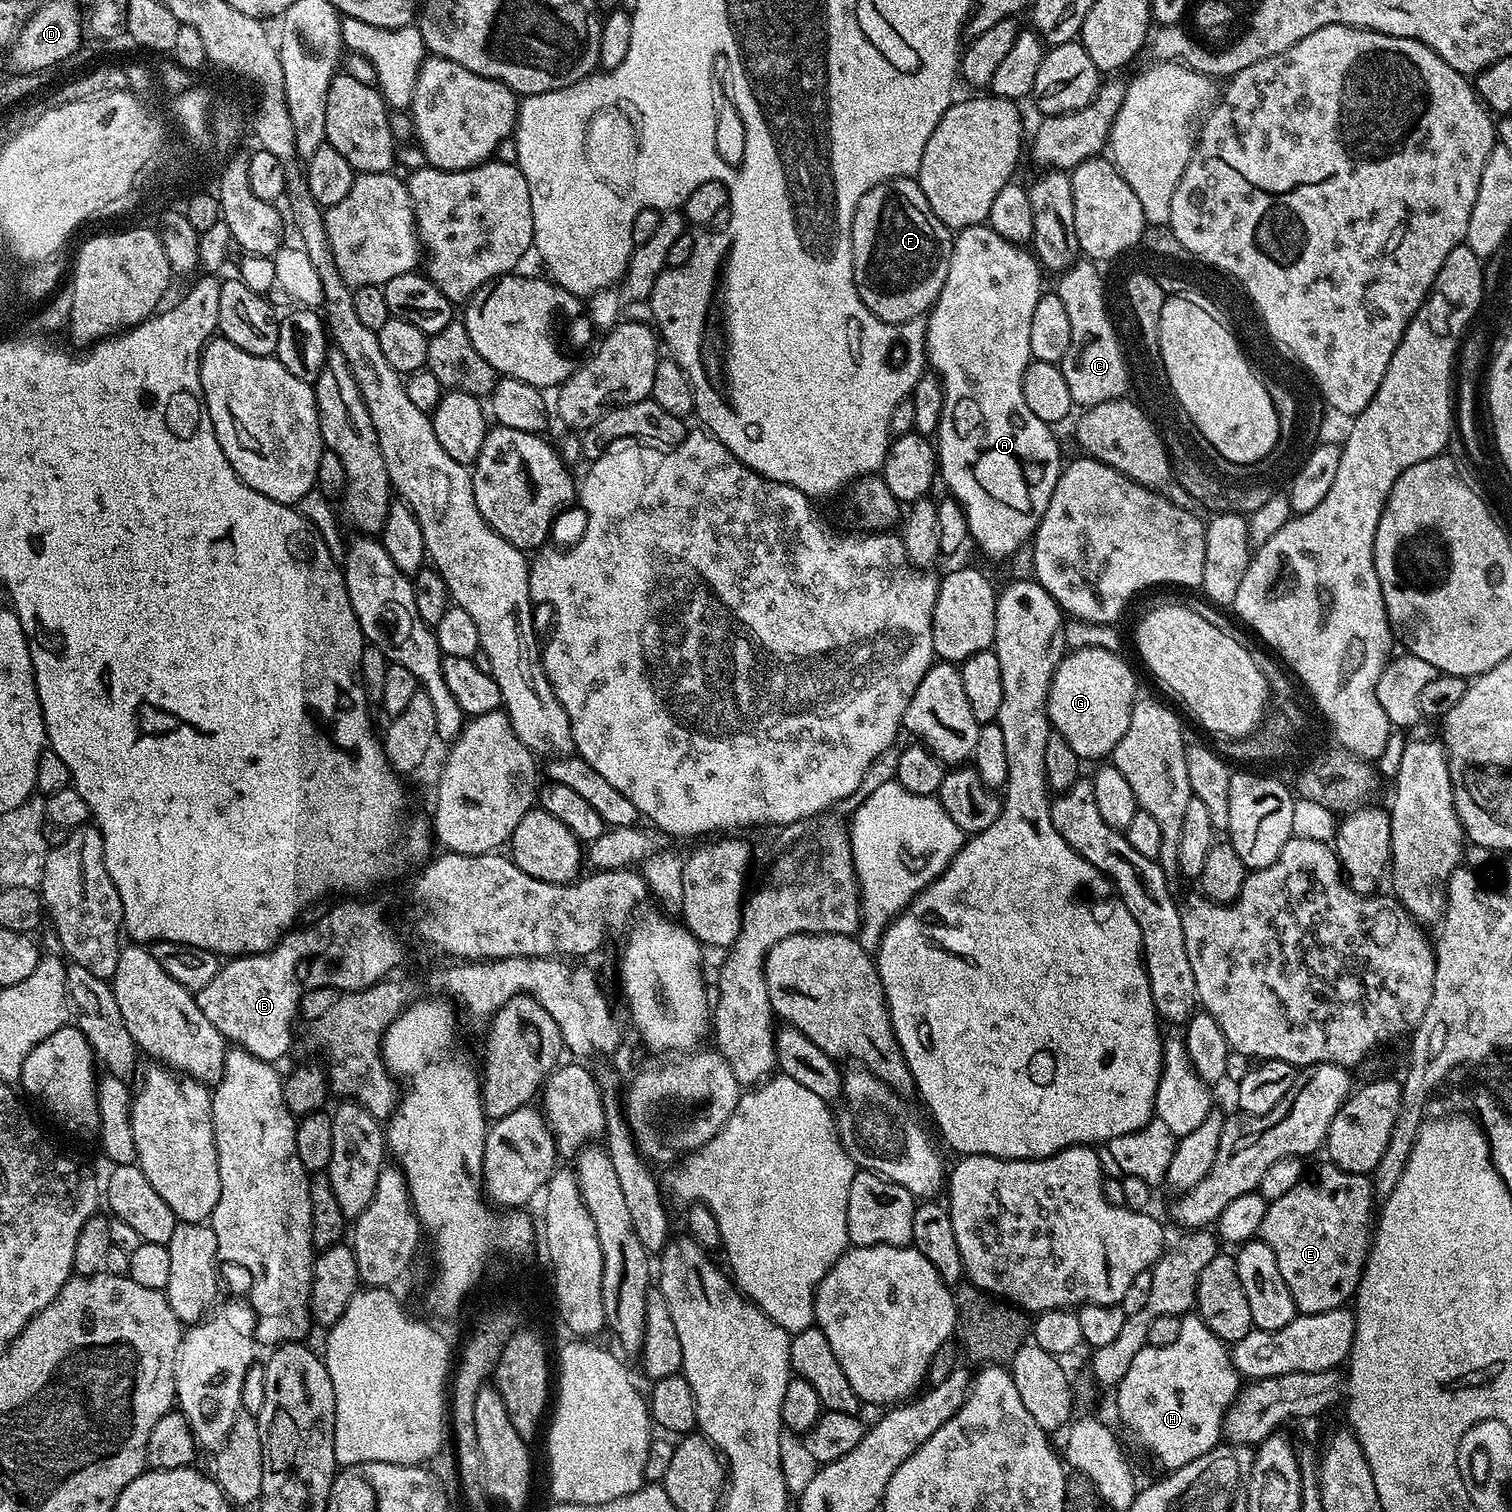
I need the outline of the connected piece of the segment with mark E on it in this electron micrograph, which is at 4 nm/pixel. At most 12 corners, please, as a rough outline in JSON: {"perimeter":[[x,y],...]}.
{"perimeter":[[1331,1162],[1269,1203],[1296,1311],[1355,1297],[1374,1235],[1371,1179]]}

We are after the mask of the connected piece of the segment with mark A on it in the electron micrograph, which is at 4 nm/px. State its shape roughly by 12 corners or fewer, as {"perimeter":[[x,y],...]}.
{"perimeter":[[955,233],[926,316],[938,476],[1004,560],[1062,459],[1022,394],[1041,265]]}

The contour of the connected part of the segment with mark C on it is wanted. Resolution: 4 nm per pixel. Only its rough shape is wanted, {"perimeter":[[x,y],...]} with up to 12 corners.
{"perimeter":[[1095,263],[1059,273],[1070,318],[1062,378],[1073,405],[1129,391],[1129,361]]}

